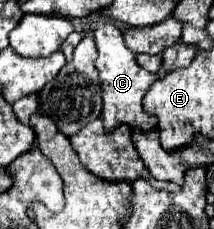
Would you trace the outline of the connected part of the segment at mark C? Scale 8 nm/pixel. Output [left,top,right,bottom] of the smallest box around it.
[94,24,158,132]

